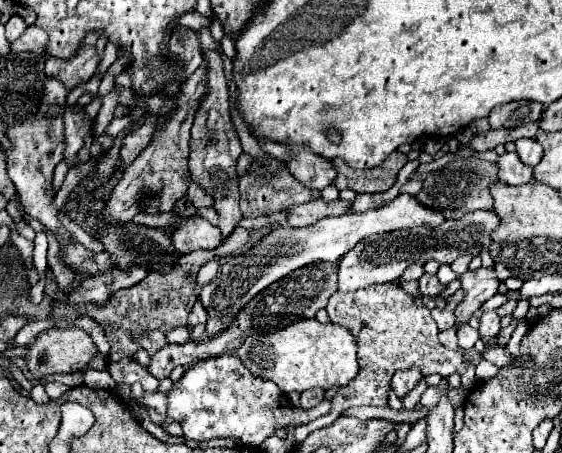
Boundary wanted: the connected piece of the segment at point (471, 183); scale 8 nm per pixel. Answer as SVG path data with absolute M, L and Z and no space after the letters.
M464 128L462 132L456 134L456 138L460 142L460 150L456 152L454 162L450 162L446 168L442 168L436 174L430 174L424 180L424 188L416 196L424 206L436 208L438 212L444 214L444 218L454 218L454 220L462 218L466 212L492 210L494 198L490 196L490 186L492 186L492 182L500 182L498 180L498 170L500 170L498 164L476 158L476 154L466 148L470 144L470 140L474 138L474 132L470 128Z

